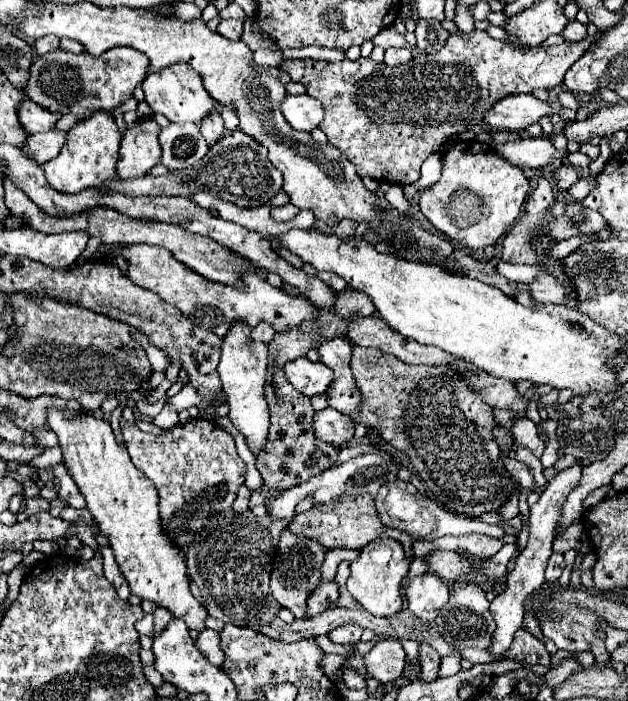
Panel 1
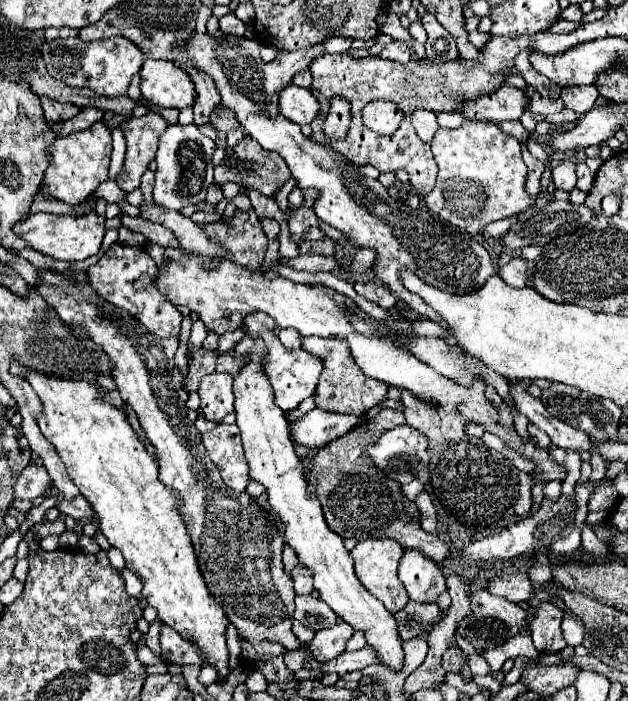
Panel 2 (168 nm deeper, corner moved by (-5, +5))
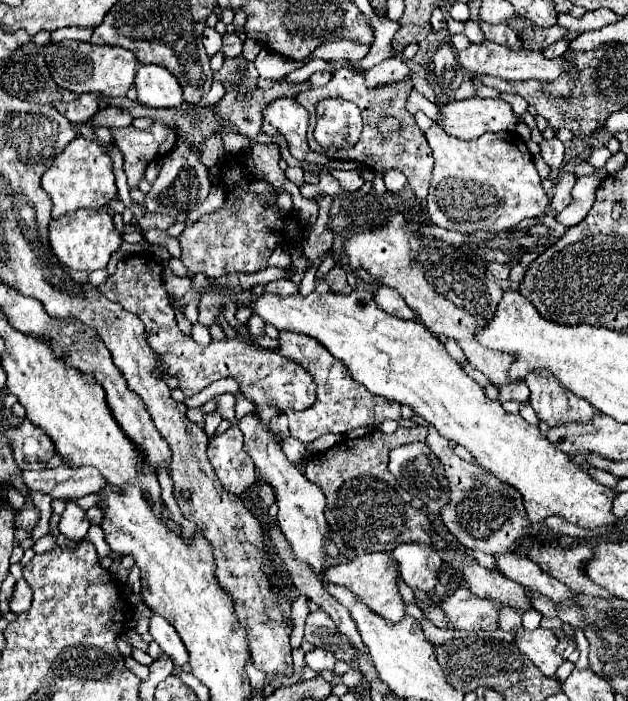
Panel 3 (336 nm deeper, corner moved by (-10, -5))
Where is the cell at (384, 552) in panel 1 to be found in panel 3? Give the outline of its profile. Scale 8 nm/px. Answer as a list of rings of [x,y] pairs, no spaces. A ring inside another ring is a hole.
[[[375,552],[375,554],[359,554],[355,560],[351,562],[345,562],[345,564],[339,564],[335,568],[329,568],[323,578],[329,582],[329,584],[337,584],[337,586],[343,586],[347,590],[351,590],[359,602],[363,602],[371,612],[379,614],[381,618],[385,620],[391,620],[391,622],[399,622],[405,612],[403,612],[403,598],[399,594],[399,588],[395,584],[395,578],[397,578],[397,562],[391,560],[387,554],[383,552]]]

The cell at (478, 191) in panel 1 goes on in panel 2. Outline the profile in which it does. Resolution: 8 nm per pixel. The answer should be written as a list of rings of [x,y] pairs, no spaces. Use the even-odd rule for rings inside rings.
[[[466,122],[456,130],[444,130],[440,128],[432,140],[432,154],[438,162],[438,182],[434,190],[424,198],[426,206],[436,212],[446,222],[458,226],[460,230],[466,230],[472,236],[482,236],[484,228],[490,222],[514,216],[524,212],[528,206],[534,204],[534,198],[530,198],[524,190],[526,180],[526,166],[520,156],[520,142],[508,134],[504,134],[496,124],[486,122]]]

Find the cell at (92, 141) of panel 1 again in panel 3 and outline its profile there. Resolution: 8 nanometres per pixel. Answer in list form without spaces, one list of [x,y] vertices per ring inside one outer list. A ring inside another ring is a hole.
[[[77,136],[67,146],[67,150],[63,150],[47,168],[47,172],[41,178],[41,188],[49,194],[53,202],[53,218],[59,218],[79,208],[103,208],[117,196],[113,162],[99,144],[89,142],[83,136]]]

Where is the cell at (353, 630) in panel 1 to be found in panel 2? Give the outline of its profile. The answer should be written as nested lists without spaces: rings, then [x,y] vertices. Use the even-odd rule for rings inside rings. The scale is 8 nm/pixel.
[[[340,620],[332,628],[318,630],[314,640],[310,642],[310,650],[318,662],[328,662],[346,650],[346,644],[352,634],[354,628],[350,628],[350,624]]]

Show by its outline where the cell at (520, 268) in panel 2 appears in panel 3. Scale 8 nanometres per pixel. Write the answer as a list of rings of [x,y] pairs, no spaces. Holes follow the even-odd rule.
[[[489,262],[489,264],[487,264],[487,272],[489,272],[495,280],[507,280],[507,278],[509,278],[509,266],[507,266],[507,264]]]

